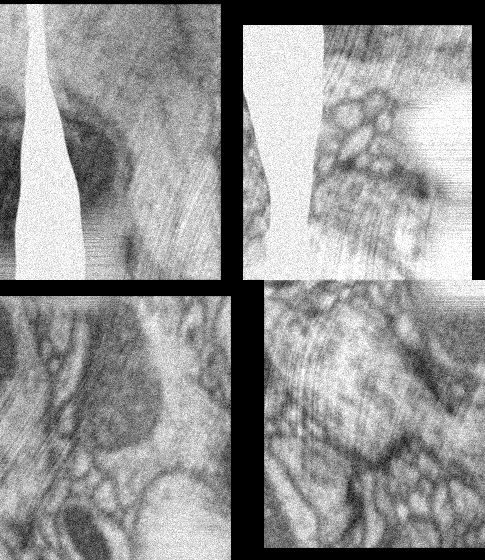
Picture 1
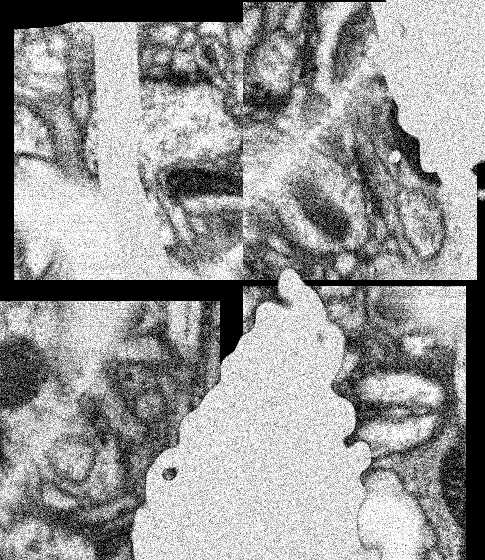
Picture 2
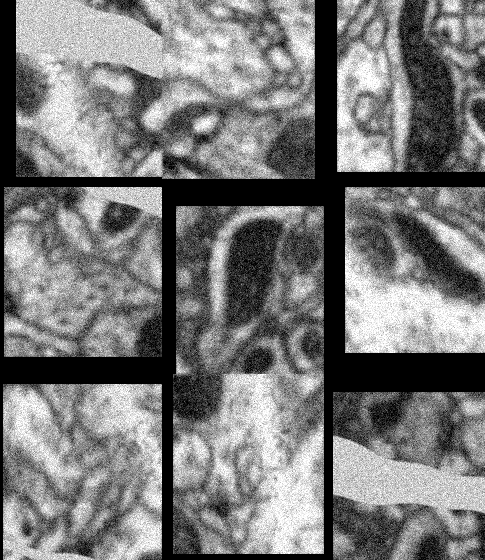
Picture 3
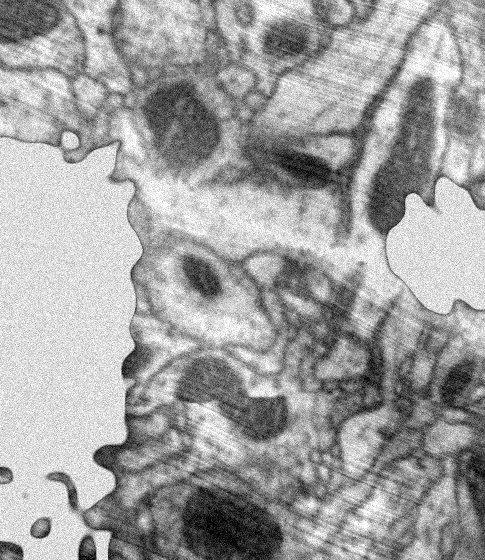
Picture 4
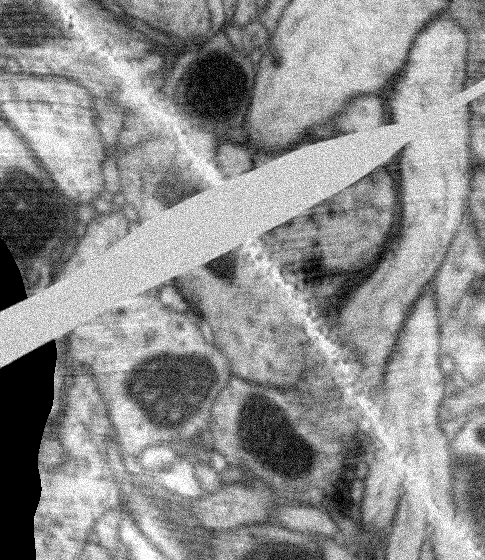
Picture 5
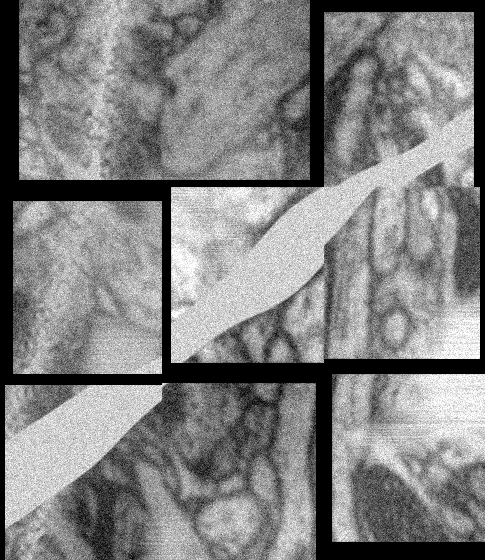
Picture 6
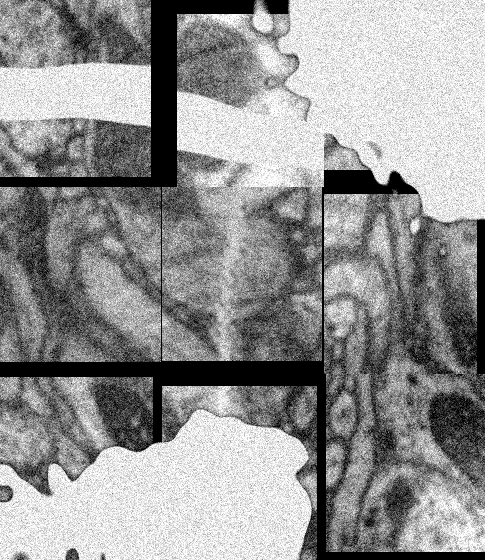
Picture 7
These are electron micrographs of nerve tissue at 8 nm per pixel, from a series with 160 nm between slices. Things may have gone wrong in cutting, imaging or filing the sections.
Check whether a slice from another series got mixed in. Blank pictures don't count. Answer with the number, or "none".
1

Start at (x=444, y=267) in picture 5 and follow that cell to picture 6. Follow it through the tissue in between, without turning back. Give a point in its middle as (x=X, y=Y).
(x=389, y=201)

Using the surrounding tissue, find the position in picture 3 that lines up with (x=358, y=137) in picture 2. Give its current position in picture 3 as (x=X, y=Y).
(x=283, y=3)

